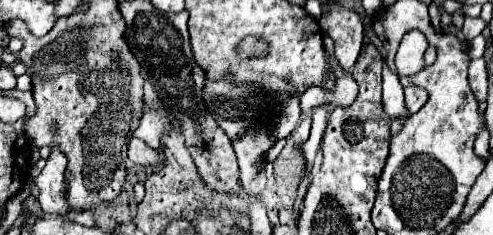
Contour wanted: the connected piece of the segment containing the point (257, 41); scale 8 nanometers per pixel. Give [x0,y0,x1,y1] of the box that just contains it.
[236,36,268,58]

